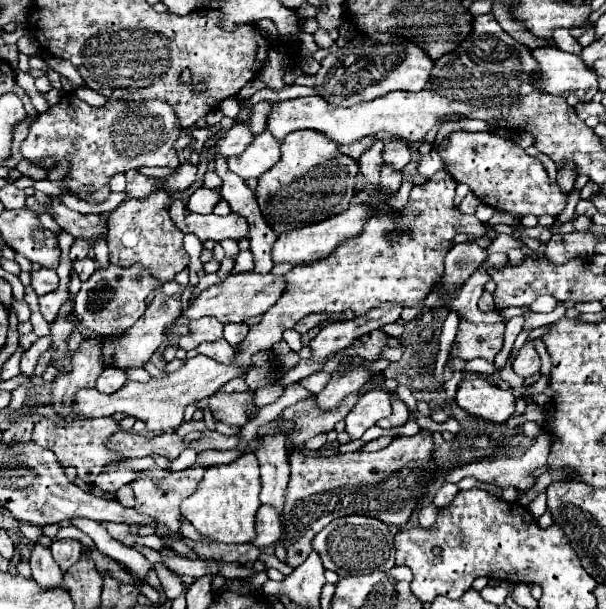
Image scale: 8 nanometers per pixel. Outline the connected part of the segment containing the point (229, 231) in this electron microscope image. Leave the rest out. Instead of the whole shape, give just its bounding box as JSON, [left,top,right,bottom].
[169,199,249,241]

